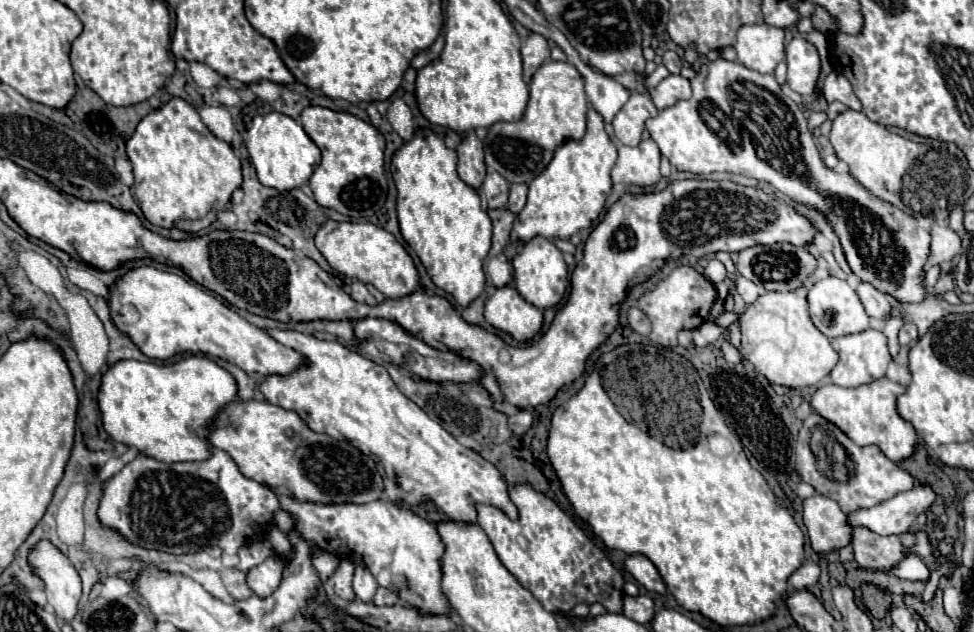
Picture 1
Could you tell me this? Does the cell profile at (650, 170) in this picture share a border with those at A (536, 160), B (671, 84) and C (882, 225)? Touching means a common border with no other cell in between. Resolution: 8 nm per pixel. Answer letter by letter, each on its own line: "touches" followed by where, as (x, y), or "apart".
A: apart
B: apart
C: touches (657, 145)

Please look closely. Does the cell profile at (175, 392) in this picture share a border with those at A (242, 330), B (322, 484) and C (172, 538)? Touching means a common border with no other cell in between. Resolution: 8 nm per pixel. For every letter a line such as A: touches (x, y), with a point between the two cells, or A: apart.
A: touches (182, 355)
B: touches (217, 419)
C: touches (177, 461)

